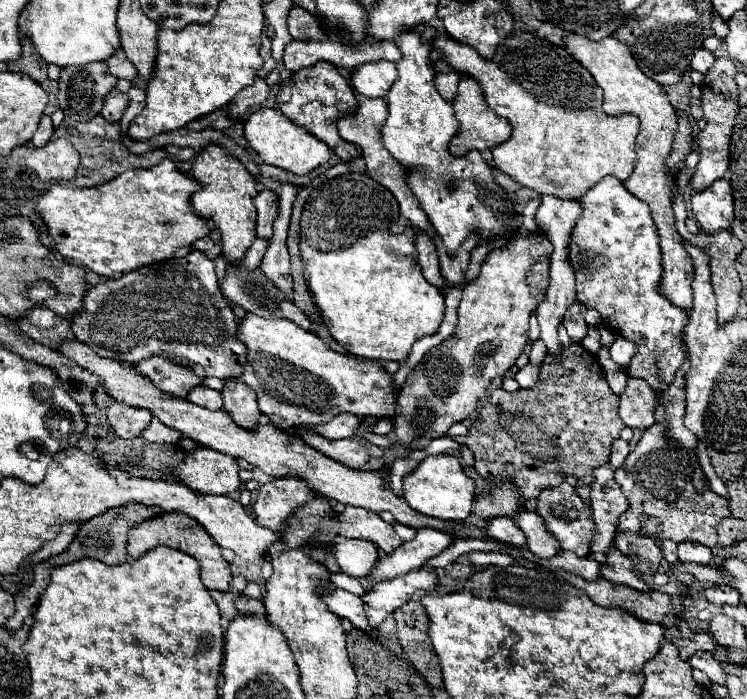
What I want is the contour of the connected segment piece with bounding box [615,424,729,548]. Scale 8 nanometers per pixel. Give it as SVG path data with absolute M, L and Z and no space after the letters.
M653 424L643 432L625 464L615 470L615 480L629 500L629 510L621 516L619 530L639 532L657 544L663 540L677 544L689 540L709 548L717 544L717 524L729 516L727 500L717 496L709 486L703 488L703 492L693 488L689 452L683 452L683 448L667 436L663 424Z

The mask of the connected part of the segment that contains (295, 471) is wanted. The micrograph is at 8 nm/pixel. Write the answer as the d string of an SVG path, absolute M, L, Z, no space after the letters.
M63 340L61 346L57 348L63 356L67 356L69 360L75 360L81 368L89 370L91 374L99 376L105 392L121 404L127 406L135 406L135 408L147 408L149 412L153 412L153 416L157 416L165 426L171 426L179 432L183 432L187 438L201 442L213 450L219 450L223 454L229 454L233 458L243 458L251 464L255 464L257 468L261 468L265 474L273 476L273 478L287 478L287 476L295 476L305 480L311 490L315 490L317 494L323 494L327 498L333 498L345 506L359 506L371 512L391 512L395 516L395 520L399 524L411 526L415 530L431 526L431 528L445 528L447 522L439 520L439 518L429 518L423 516L419 512L415 512L413 508L407 506L407 502L399 496L395 496L391 492L391 488L381 488L385 478L389 478L389 470L381 468L381 470L351 470L323 454L319 454L315 448L311 448L309 444L305 444L301 438L293 438L289 432L279 432L279 428L275 428L273 424L259 424L257 430L243 430L239 428L231 416L227 416L225 410L217 410L211 412L207 408L201 408L189 400L179 400L173 396L167 396L163 392L159 392L151 380L145 380L143 376L139 376L127 362L121 360L111 360L111 358L101 358L97 356L87 344L79 342L79 340Z

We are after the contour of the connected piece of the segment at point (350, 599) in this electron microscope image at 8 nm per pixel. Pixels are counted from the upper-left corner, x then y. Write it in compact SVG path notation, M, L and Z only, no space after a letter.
M333 588L331 594L323 596L323 600L327 602L333 614L337 614L339 618L347 618L355 628L365 630L369 636L377 636L377 628L371 628L367 624L367 616L363 616L363 602L359 596Z

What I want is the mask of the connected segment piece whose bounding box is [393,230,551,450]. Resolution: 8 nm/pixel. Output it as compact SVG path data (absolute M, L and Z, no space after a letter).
M539 230L533 234L519 234L515 236L515 240L507 240L503 248L495 248L487 254L485 262L481 264L479 276L463 288L463 298L459 304L459 324L455 332L423 356L421 364L407 376L405 384L397 394L397 406L401 408L401 414L393 420L393 432L407 450L423 448L431 438L445 436L451 424L469 418L477 410L477 404L487 392L489 382L495 376L505 376L505 372L515 364L515 358L523 352L523 346L527 344L529 318L539 306L539 302L543 302L547 290L549 260L551 244L547 236L543 236L543 232Z

